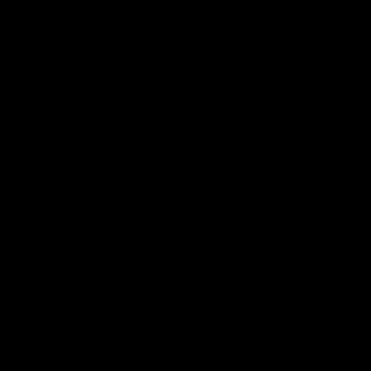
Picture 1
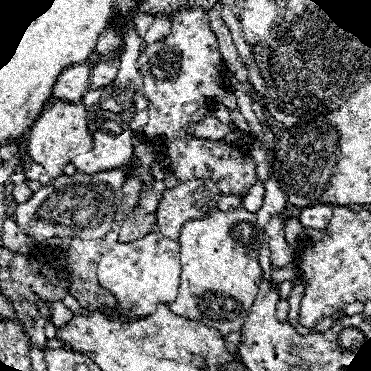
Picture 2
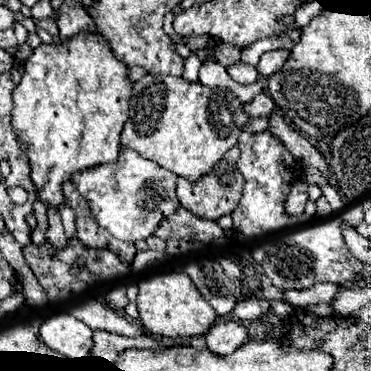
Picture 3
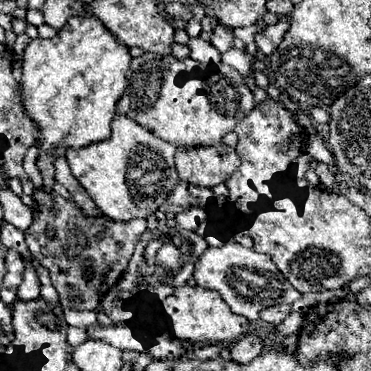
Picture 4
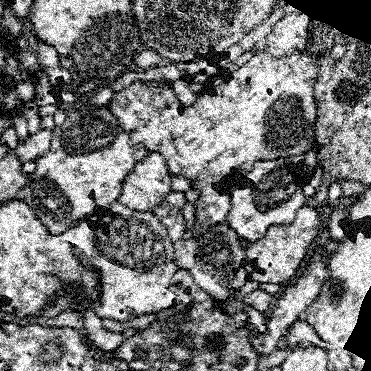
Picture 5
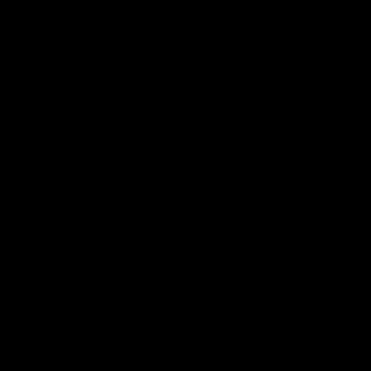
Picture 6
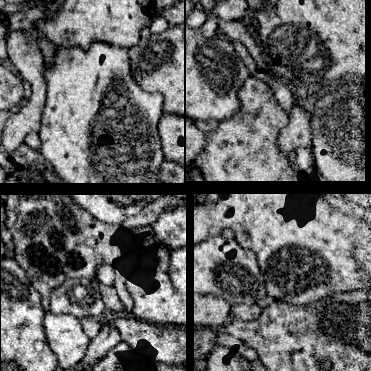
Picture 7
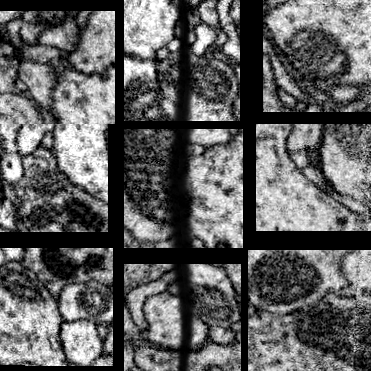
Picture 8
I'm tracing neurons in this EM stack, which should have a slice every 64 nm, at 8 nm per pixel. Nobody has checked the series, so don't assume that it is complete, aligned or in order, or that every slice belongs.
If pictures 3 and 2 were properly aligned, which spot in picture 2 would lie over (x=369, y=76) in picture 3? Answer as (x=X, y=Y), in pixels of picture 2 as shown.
(x=363, y=128)

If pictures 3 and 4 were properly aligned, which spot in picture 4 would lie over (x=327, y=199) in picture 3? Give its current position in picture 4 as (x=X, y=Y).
(x=327, y=170)

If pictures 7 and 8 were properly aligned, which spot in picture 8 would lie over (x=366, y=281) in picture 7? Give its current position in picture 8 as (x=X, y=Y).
(x=357, y=290)

